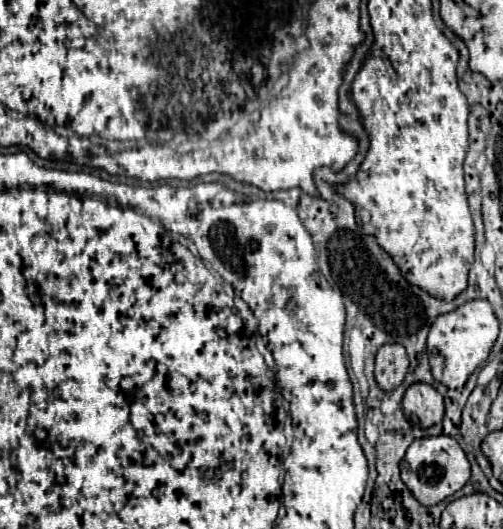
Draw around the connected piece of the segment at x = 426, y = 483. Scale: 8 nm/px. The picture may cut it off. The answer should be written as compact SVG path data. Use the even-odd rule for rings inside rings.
M447 435L415 439L401 461L401 481L413 493L413 497L425 507L437 505L445 497L457 493L469 481L469 477L471 477L471 465L463 449L453 437Z

